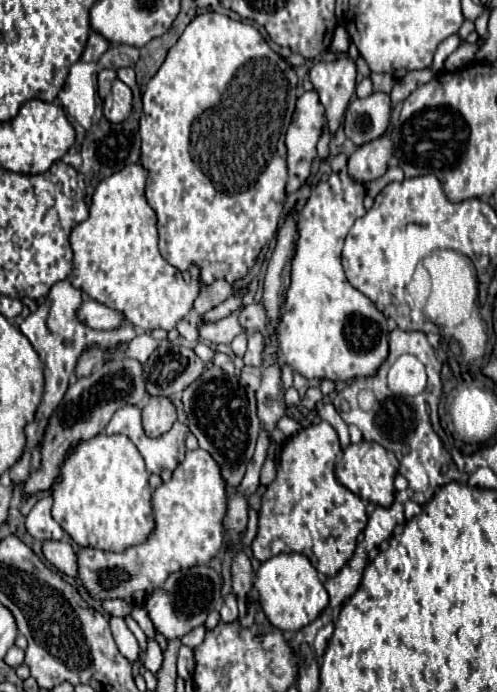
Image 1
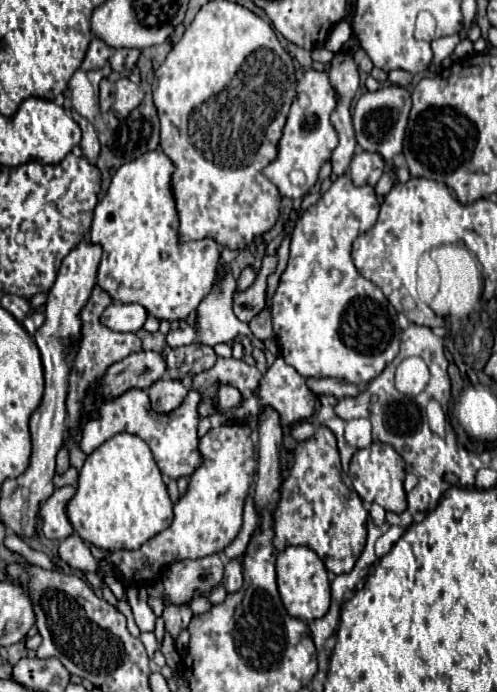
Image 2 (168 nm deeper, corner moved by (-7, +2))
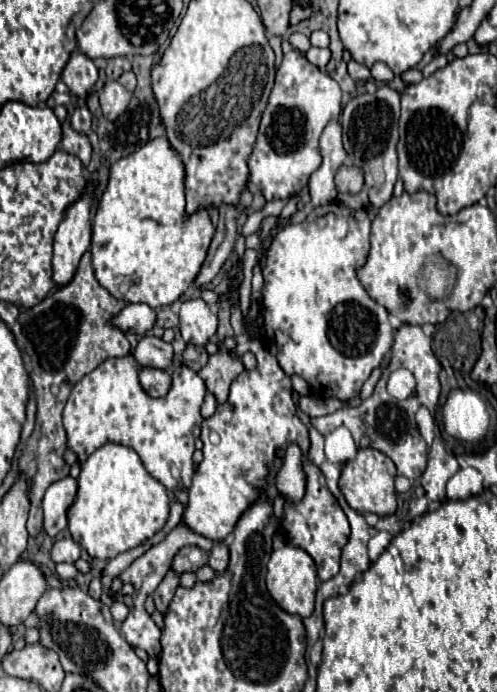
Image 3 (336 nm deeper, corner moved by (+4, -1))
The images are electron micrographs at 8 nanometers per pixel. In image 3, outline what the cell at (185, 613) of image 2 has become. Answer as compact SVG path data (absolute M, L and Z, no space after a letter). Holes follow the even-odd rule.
M167 572L167 576L163 578L163 582L157 586L157 590L153 592L153 600L155 600L155 608L165 616L165 612L169 610L169 604L173 600L173 592L179 586L179 576L175 572Z

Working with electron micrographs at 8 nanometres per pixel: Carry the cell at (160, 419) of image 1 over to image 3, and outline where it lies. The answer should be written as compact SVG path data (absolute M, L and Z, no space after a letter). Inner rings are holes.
M143 368L139 372L139 382L143 390L153 398L165 396L171 388L171 376L165 370L157 370L157 368Z

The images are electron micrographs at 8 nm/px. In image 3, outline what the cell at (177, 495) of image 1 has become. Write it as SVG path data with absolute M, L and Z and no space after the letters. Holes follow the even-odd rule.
M251 342L249 350L257 358L257 368L241 372L231 384L229 400L219 404L209 420L203 420L203 462L195 470L189 502L181 520L189 530L213 542L223 542L225 536L233 532L245 508L265 490L269 460L273 460L279 450L285 450L291 442L297 442L303 452L309 448L307 426L299 420L291 396L291 378L261 342Z

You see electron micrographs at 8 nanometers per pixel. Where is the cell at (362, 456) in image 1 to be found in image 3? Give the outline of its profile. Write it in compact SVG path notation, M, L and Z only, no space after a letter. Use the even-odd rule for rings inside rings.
M361 448L357 456L343 466L341 478L339 478L339 488L347 500L347 504L357 510L359 514L377 514L377 516L389 516L397 510L397 498L395 498L395 488L393 480L397 476L395 464L389 456L375 448Z

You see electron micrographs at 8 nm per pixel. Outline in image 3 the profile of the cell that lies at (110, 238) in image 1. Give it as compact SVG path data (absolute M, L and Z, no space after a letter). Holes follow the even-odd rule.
M165 138L151 140L127 158L117 160L109 172L109 184L103 192L95 218L93 218L93 238L91 238L91 258L97 282L117 300L123 302L143 302L151 308L175 304L183 292L195 282L201 264L205 262L213 224L207 212L197 212L185 222L185 194L183 194L183 164L179 154L169 146Z

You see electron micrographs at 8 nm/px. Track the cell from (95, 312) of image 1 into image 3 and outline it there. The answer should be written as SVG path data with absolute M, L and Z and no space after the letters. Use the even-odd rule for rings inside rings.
M127 304L119 314L109 320L109 324L121 328L121 332L145 334L155 324L155 310L147 304Z

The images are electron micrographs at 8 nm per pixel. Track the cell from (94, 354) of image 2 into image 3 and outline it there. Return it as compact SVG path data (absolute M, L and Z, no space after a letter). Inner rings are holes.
M87 252L81 258L81 264L71 282L51 292L37 306L21 312L11 328L17 346L23 350L25 368L33 380L35 396L37 396L35 430L19 460L23 462L21 472L27 476L31 484L31 492L29 492L31 512L27 522L27 530L31 536L41 532L43 512L39 500L43 500L45 490L53 482L69 474L69 466L63 462L63 452L67 448L67 434L63 428L63 406L73 384L77 384L85 374L101 366L107 358L127 356L131 352L125 334L107 324L111 318L111 314L107 312L119 312L123 306L125 302L115 300L103 286L99 286L99 282L93 276L91 254ZM71 312L77 314L71 316ZM71 374L75 378L71 378Z

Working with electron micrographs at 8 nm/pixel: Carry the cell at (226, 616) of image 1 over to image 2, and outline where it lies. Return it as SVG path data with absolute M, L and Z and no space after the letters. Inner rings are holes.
M230 559L226 563L222 583L224 583L224 587L226 587L228 593L234 593L236 589L240 589L240 585L242 585L242 565L240 565L240 561Z

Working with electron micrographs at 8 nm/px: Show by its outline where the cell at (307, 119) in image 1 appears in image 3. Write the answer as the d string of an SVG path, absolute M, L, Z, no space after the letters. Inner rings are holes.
M297 50L285 54L283 64L277 70L275 86L261 118L257 144L249 160L249 182L261 190L265 200L287 200L309 182L309 176L321 166L321 132L327 122L337 120L339 114L339 84L323 74L317 66L313 66Z

